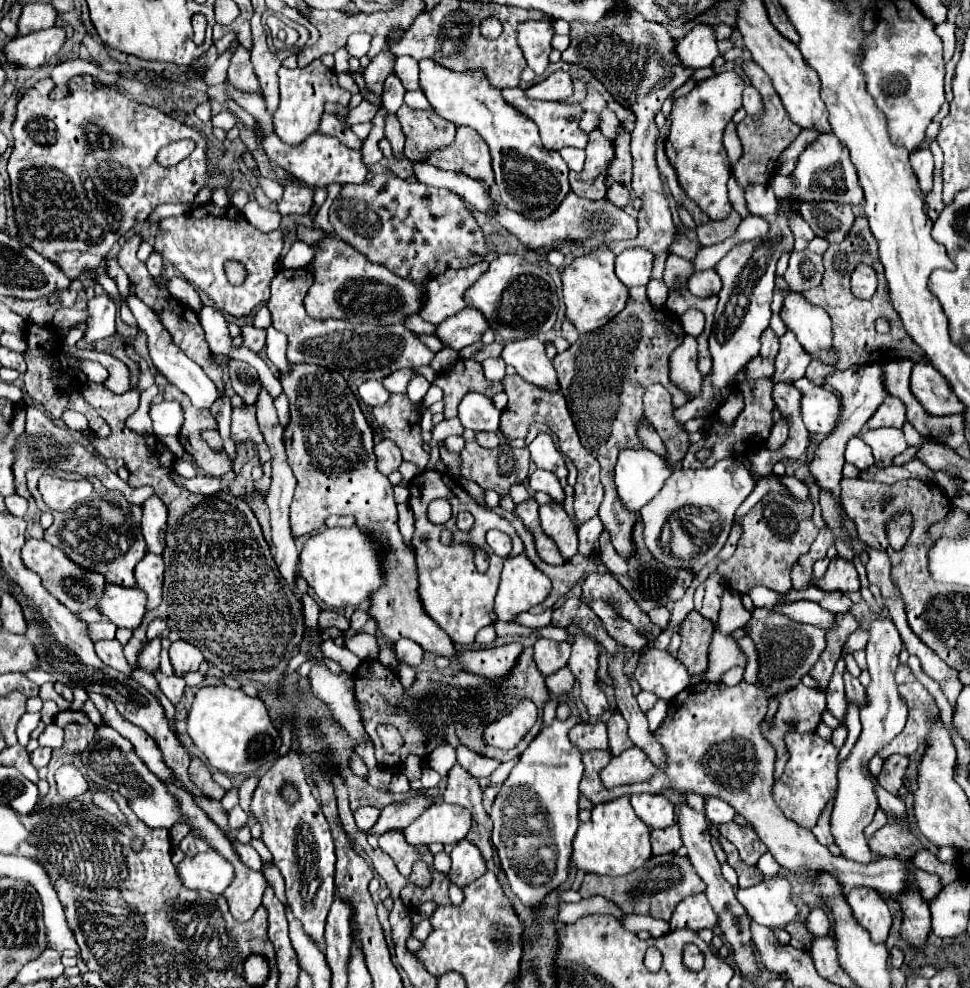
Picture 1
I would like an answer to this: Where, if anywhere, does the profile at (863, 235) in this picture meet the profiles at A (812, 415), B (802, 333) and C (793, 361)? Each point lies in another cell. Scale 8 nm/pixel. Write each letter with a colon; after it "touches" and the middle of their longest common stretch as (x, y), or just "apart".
A: touches (813, 382)
B: touches (831, 330)
C: touches (807, 367)

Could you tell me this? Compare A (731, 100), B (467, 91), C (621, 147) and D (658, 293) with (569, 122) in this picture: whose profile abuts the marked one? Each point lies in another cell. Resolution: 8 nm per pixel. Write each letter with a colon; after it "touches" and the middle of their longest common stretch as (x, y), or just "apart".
A: apart
B: touches (531, 120)
C: apart
D: apart

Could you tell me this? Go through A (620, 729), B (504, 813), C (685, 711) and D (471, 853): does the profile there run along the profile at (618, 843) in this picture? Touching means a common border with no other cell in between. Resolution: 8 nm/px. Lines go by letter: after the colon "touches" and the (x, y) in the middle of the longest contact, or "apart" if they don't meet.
A: apart
B: touches (572, 844)
C: touches (612, 800)
D: apart

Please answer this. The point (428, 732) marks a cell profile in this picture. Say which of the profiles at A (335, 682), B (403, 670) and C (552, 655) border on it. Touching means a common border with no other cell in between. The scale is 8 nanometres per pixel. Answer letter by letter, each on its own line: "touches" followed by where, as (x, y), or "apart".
A: touches (362, 722)
B: touches (402, 684)
C: touches (535, 663)

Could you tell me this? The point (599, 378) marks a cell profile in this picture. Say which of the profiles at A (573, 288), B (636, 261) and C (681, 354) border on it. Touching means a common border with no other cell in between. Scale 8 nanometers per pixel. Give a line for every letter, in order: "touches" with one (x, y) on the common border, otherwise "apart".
A: touches (612, 318)
B: touches (636, 286)
C: touches (669, 361)

